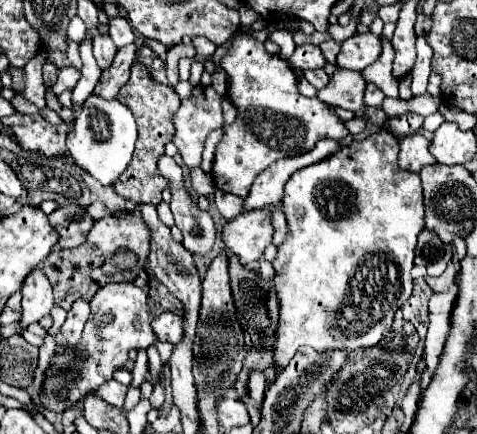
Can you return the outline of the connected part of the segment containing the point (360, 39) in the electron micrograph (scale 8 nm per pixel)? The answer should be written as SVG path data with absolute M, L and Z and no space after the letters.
M373 32L355 34L341 44L341 52L337 56L337 66L347 70L365 70L371 66L381 54L381 38Z

